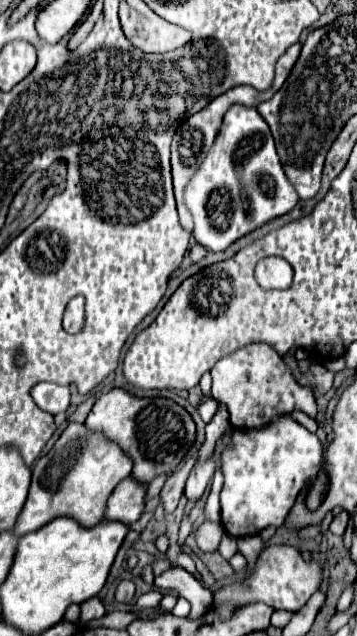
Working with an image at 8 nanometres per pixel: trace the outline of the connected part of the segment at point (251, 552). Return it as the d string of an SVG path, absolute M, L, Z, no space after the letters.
M244 536L237 539L238 551L244 555L247 560L246 576L252 573L254 569L254 560L258 558L262 550L262 538L260 536Z

